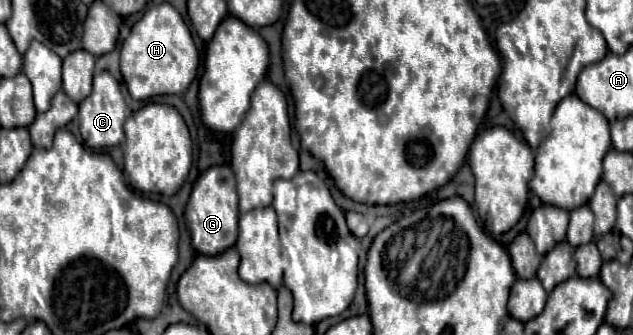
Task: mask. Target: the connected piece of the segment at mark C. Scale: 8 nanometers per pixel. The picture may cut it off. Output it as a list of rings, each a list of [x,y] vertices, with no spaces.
[[[109,71],[97,73],[93,77],[93,93],[79,105],[79,129],[81,129],[83,141],[91,149],[121,145],[125,139],[125,133],[123,133],[125,117],[127,117],[127,105],[125,105],[125,99],[121,95],[119,83],[111,77]]]

